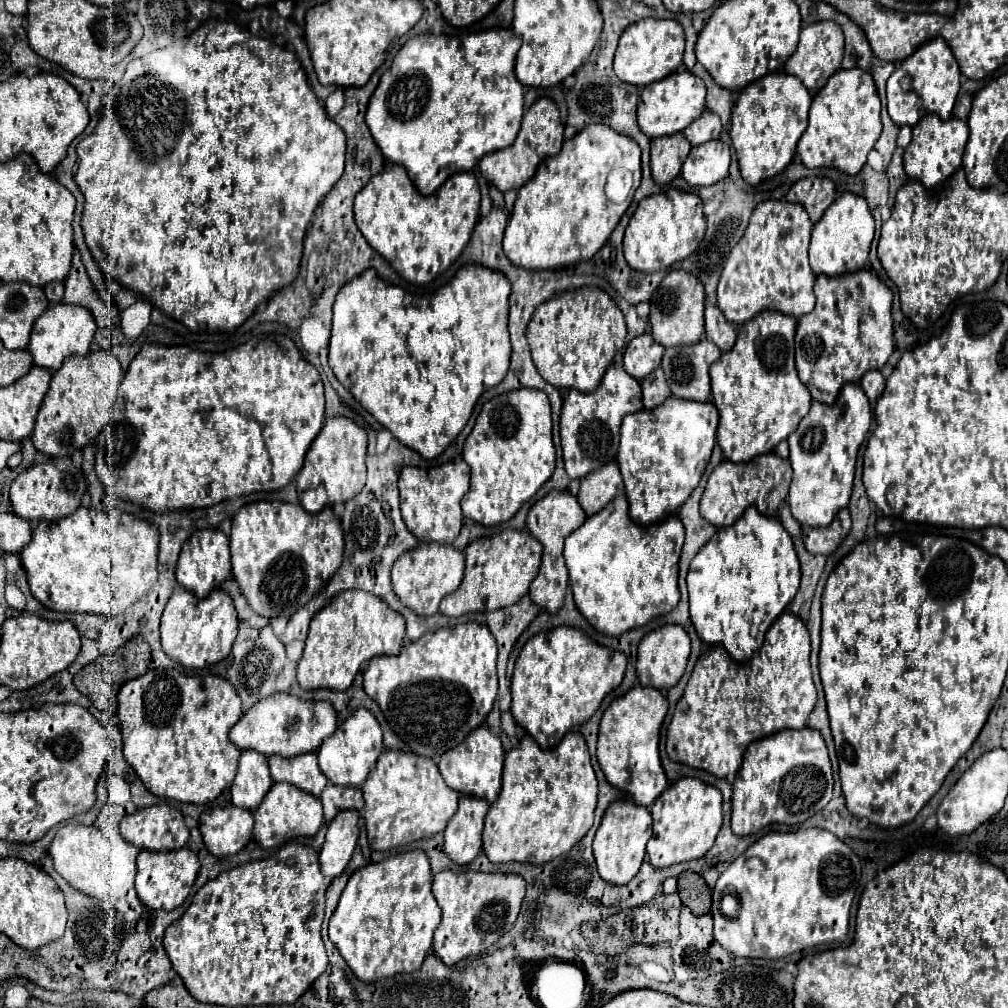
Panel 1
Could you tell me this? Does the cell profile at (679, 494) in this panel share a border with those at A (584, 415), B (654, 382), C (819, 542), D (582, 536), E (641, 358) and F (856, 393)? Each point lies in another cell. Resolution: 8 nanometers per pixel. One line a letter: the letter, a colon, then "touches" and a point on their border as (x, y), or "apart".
A: touches (619, 431)
B: touches (659, 405)
C: apart
D: touches (643, 523)
E: apart
F: apart

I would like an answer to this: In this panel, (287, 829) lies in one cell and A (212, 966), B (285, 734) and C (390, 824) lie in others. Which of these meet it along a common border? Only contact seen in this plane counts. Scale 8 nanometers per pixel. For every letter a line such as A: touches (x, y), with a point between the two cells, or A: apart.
A: touches (285, 843)
B: apart
C: apart

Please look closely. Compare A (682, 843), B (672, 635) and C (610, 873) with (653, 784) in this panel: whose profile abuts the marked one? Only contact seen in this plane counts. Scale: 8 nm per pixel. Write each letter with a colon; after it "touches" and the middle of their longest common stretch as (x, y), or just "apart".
A: touches (659, 795)
B: touches (649, 686)
C: touches (637, 803)

